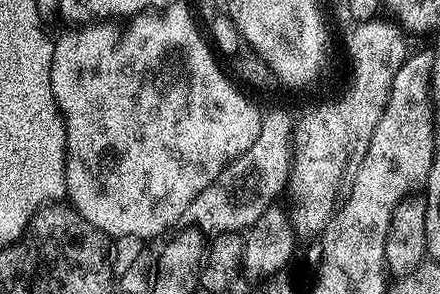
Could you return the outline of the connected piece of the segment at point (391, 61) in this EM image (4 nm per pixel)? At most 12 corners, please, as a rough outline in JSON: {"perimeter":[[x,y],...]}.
{"perimeter":[[384,18],[349,35],[353,80],[296,128],[298,236],[337,214],[406,61]]}

